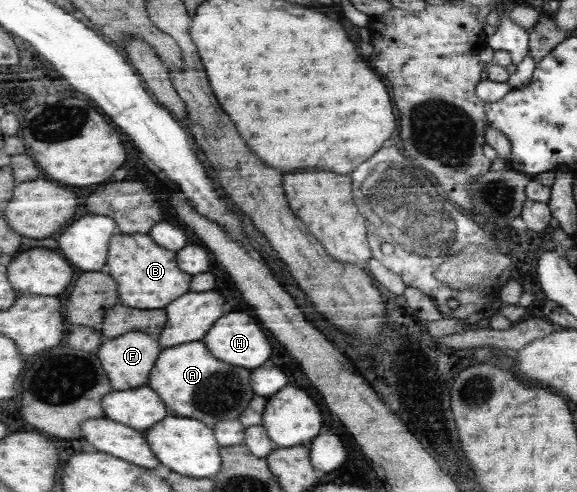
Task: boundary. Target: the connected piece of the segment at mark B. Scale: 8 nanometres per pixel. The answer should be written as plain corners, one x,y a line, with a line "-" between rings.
136,233
132,236
128,234
114,235
110,242
110,274
122,284
122,304
130,304
132,308
164,308
170,304
170,300
180,298
182,294
190,292
190,280
192,276
182,272
176,264
176,254
172,250
162,248
157,242
154,242
148,234

